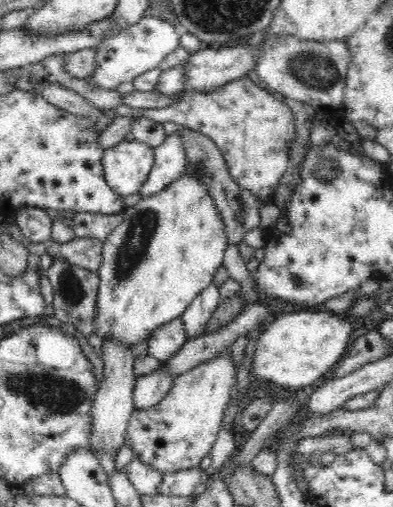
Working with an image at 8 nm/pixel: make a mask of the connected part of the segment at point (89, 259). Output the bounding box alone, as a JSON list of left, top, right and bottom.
[47,237,104,273]

